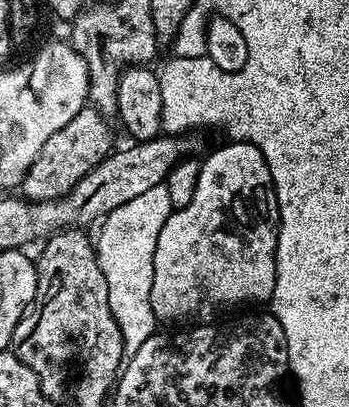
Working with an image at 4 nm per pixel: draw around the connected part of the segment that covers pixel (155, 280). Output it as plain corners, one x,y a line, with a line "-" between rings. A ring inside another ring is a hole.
230,140
229,145
221,145
209,158
201,161
199,183
195,187
195,195
191,203
182,209
174,209
173,213
163,223
163,231
159,231
159,243
155,247
153,260
153,278
151,279
151,311
155,311
158,322
185,321
188,317
201,316
205,319
212,311
213,305
237,305
240,301
265,301
268,302
275,291
275,275
277,274
277,224
279,223
279,207
275,187
271,179
271,171
267,167
267,159
249,141

